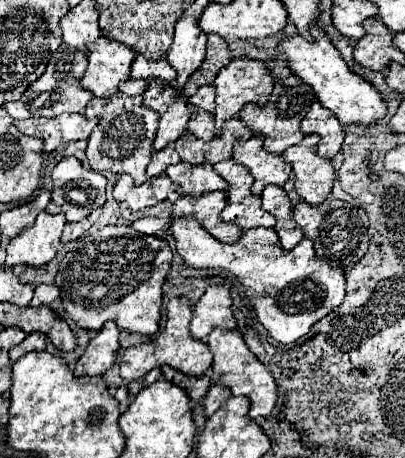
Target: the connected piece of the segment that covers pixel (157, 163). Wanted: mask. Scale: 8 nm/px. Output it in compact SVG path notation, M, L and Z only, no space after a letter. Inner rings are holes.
M173 146L155 152L153 158L151 158L151 162L149 162L149 166L147 166L147 176L155 178L155 176L165 174L165 168L167 168L169 164L173 164L173 152L175 152Z

